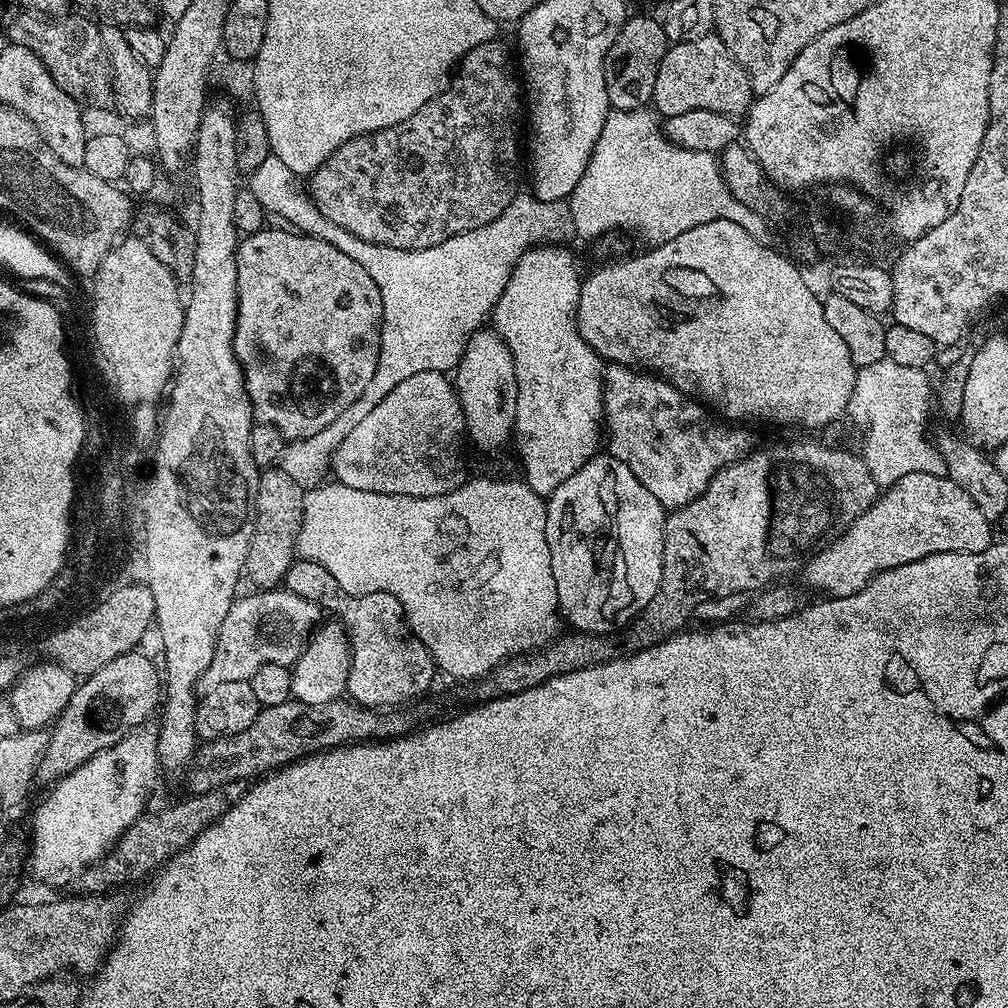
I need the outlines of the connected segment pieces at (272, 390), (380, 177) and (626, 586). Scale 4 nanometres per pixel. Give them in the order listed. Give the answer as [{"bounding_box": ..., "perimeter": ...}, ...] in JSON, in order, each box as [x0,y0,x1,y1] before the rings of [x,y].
[{"bounding_box":[232,226,384,442],"perimeter":[[[265,226],[259,228],[257,232],[247,233],[236,247],[238,310],[236,311],[236,329],[232,345],[234,354],[240,363],[240,369],[244,372],[244,385],[248,391],[248,401],[252,403],[255,419],[261,424],[276,427],[284,435],[285,441],[291,442],[318,434],[318,430],[330,426],[330,422],[334,422],[334,418],[338,418],[354,402],[358,402],[358,398],[362,398],[362,394],[366,390],[366,386],[370,386],[370,378],[374,378],[374,370],[378,366],[384,307],[382,306],[382,294],[378,290],[374,278],[370,278],[370,274],[366,274],[366,270],[362,270],[362,266],[358,266],[358,262],[354,262],[354,258],[350,258],[350,254],[342,254],[342,250],[338,250],[338,246],[330,246],[330,242],[322,242],[322,238],[301,236],[299,232],[289,230],[287,227],[276,227],[280,228]]]},{"bounding_box":[306,39,522,250],"perimeter":[[[499,39],[482,42],[482,46],[474,46],[460,60],[459,65],[448,82],[448,87],[439,92],[422,110],[410,114],[406,122],[398,122],[394,126],[386,126],[377,132],[368,132],[365,136],[356,136],[346,141],[322,166],[318,166],[312,173],[306,184],[306,191],[311,196],[318,210],[330,218],[330,222],[342,226],[342,230],[348,230],[358,238],[375,244],[394,246],[398,250],[422,250],[430,246],[438,246],[438,242],[446,242],[446,238],[466,234],[466,230],[478,230],[478,226],[486,226],[510,206],[510,202],[521,191],[520,188],[520,120],[522,124],[522,84],[518,79],[517,69],[514,67],[514,60],[508,57],[506,49],[500,45]]]},{"bounding_box":[546,454,665,632],"perimeter":[[[607,454],[593,456],[586,462],[586,466],[582,466],[582,470],[578,470],[578,474],[570,474],[570,478],[566,478],[566,482],[562,482],[562,486],[558,486],[558,490],[554,490],[551,496],[547,497],[546,503],[548,505],[546,542],[550,546],[550,566],[554,570],[554,586],[558,590],[561,617],[567,623],[569,620],[572,623],[569,625],[577,632],[615,632],[625,627],[642,611],[646,602],[650,602],[650,598],[654,598],[654,594],[662,582],[665,508],[658,502],[658,498],[654,498],[654,494],[650,494],[650,490],[646,490],[646,486],[642,486],[642,482],[638,482],[638,478],[634,478],[630,466],[622,466],[622,462],[618,462],[618,458]]]}]

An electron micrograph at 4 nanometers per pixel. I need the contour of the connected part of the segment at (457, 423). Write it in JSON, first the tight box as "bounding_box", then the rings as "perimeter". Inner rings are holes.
{"bounding_box":[331,372,466,498],"perimeter":[[[423,372],[414,374],[398,382],[346,438],[342,446],[332,455],[331,475],[354,490],[370,490],[374,494],[402,494],[414,498],[430,498],[438,494],[450,494],[464,485],[464,460],[460,457],[460,439],[466,436],[464,415],[453,381],[442,372]]]}

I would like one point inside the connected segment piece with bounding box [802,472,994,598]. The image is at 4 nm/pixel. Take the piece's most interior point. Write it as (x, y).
(922, 514)

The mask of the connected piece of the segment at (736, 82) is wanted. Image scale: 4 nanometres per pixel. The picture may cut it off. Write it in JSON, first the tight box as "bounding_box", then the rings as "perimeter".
{"bounding_box":[652,34,753,118],"perimeter":[[[709,34],[669,47],[658,66],[652,104],[664,118],[690,110],[712,110],[739,117],[751,108],[753,99],[752,83],[744,67],[733,58],[719,36]]]}

